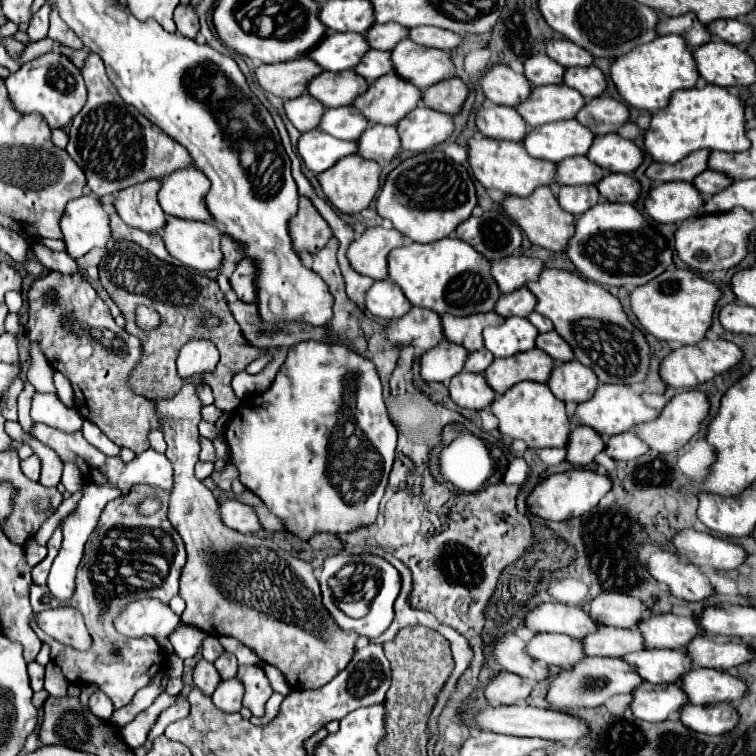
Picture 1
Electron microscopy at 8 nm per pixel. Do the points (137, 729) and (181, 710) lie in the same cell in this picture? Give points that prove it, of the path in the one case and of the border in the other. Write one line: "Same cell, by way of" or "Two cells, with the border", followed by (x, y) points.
Two cells, with the border (142, 750), (151, 727), (154, 727), (158, 716), (167, 707), (176, 705), (178, 697)

